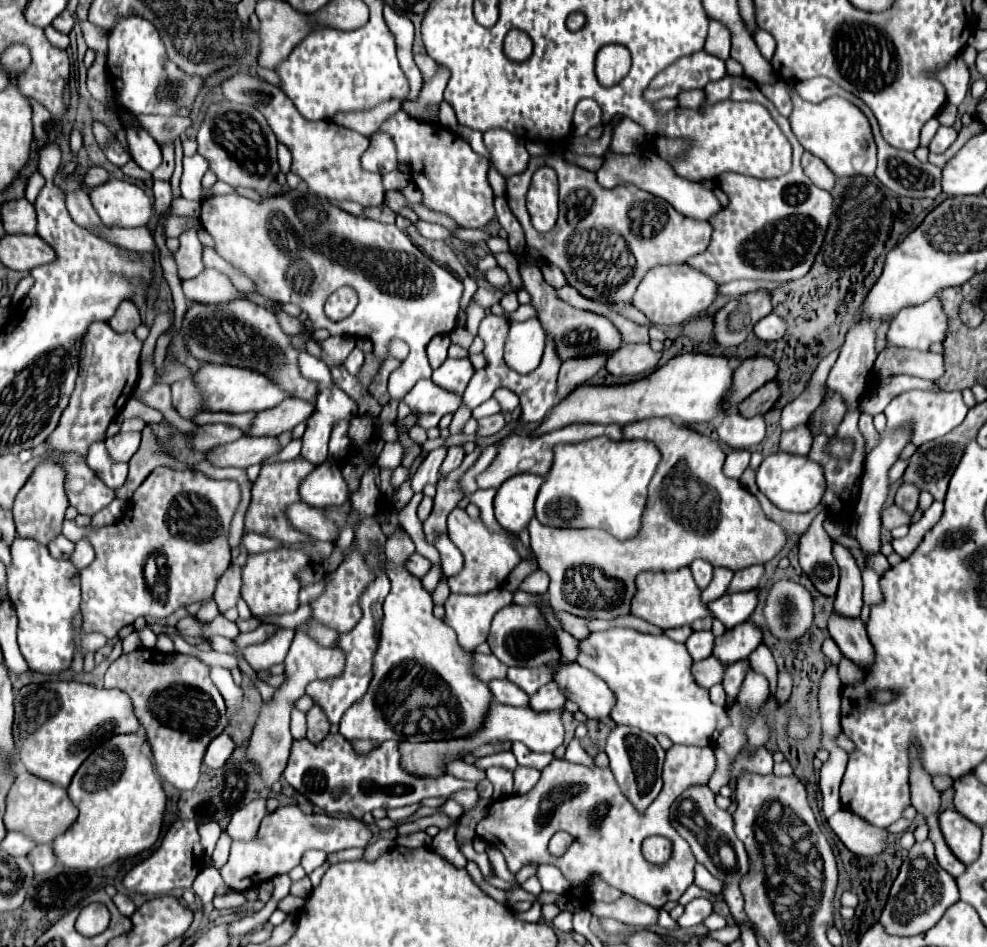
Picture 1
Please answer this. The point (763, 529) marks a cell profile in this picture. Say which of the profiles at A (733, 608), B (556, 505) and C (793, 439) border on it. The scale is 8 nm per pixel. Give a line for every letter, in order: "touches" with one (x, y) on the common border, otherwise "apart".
A: apart
B: touches (650, 479)
C: apart

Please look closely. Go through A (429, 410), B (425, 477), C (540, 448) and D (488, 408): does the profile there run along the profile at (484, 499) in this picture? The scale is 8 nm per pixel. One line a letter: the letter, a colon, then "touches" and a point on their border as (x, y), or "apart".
A: apart
B: apart
C: touches (487, 488)
D: apart

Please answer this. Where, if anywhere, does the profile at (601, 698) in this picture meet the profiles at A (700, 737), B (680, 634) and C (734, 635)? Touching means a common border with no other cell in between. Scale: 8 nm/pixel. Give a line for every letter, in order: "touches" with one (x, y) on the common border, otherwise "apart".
A: touches (602, 680)
B: apart
C: apart

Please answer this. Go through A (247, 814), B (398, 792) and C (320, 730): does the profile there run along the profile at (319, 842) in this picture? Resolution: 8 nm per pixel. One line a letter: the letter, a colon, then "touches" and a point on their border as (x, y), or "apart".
A: touches (255, 834)
B: touches (339, 814)
C: apart

